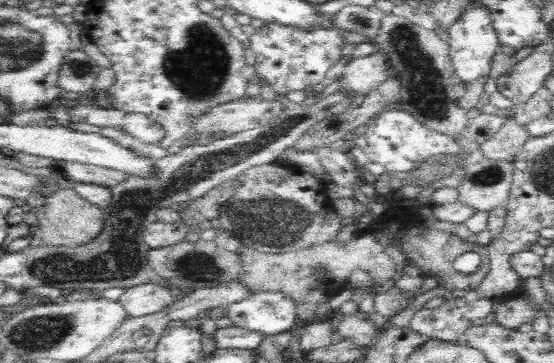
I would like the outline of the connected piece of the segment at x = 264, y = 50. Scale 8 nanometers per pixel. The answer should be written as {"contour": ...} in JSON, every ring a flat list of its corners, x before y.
{"contour":[[265,23,249,36,250,48,256,56,256,63,253,65,255,74,266,78,276,94,280,94,278,97,284,97,282,94,291,90,311,92,320,80,324,81,326,72,344,57,341,53,344,38,336,32,332,26,320,26,315,31,304,32,297,28]]}

